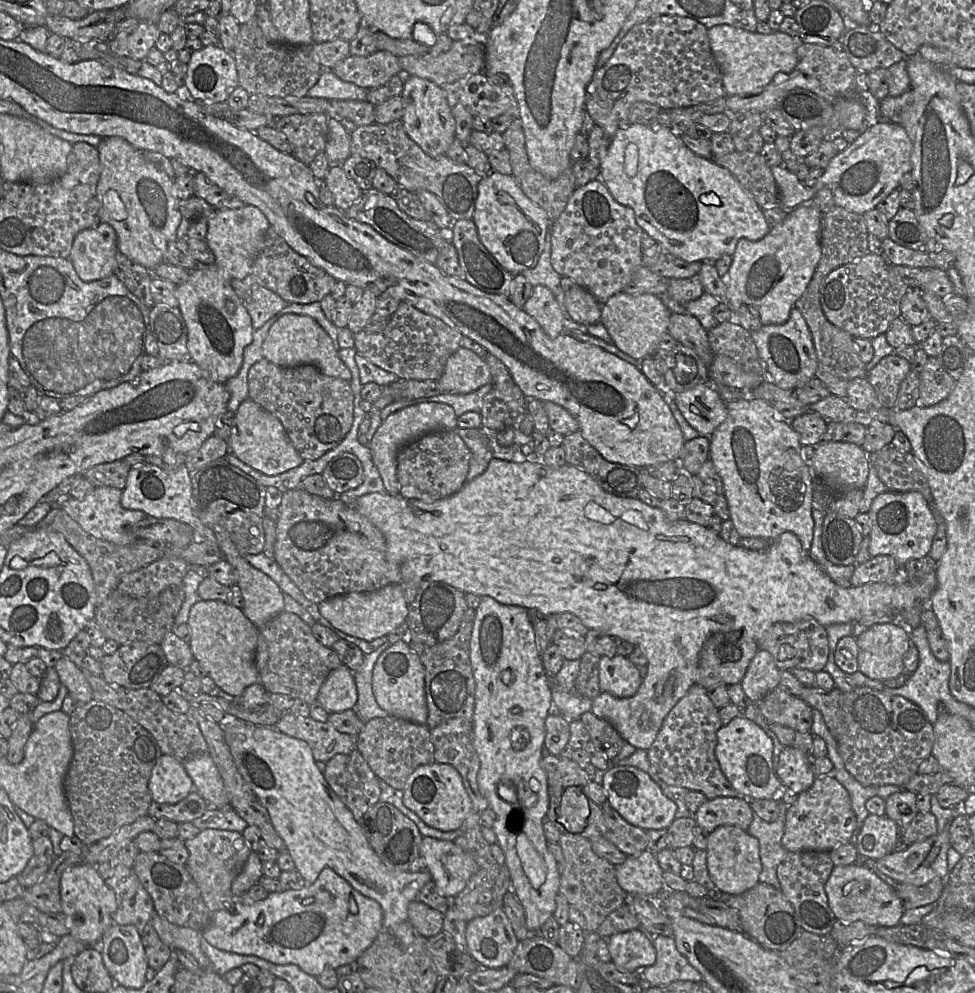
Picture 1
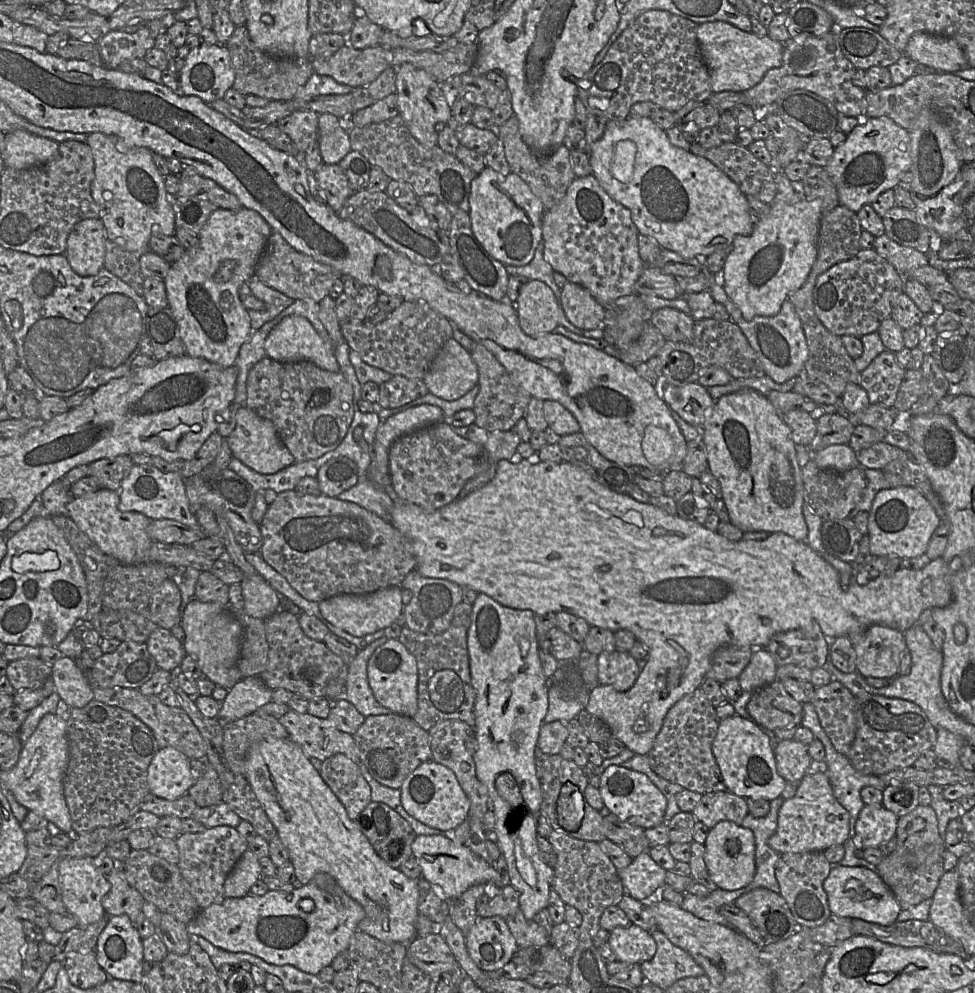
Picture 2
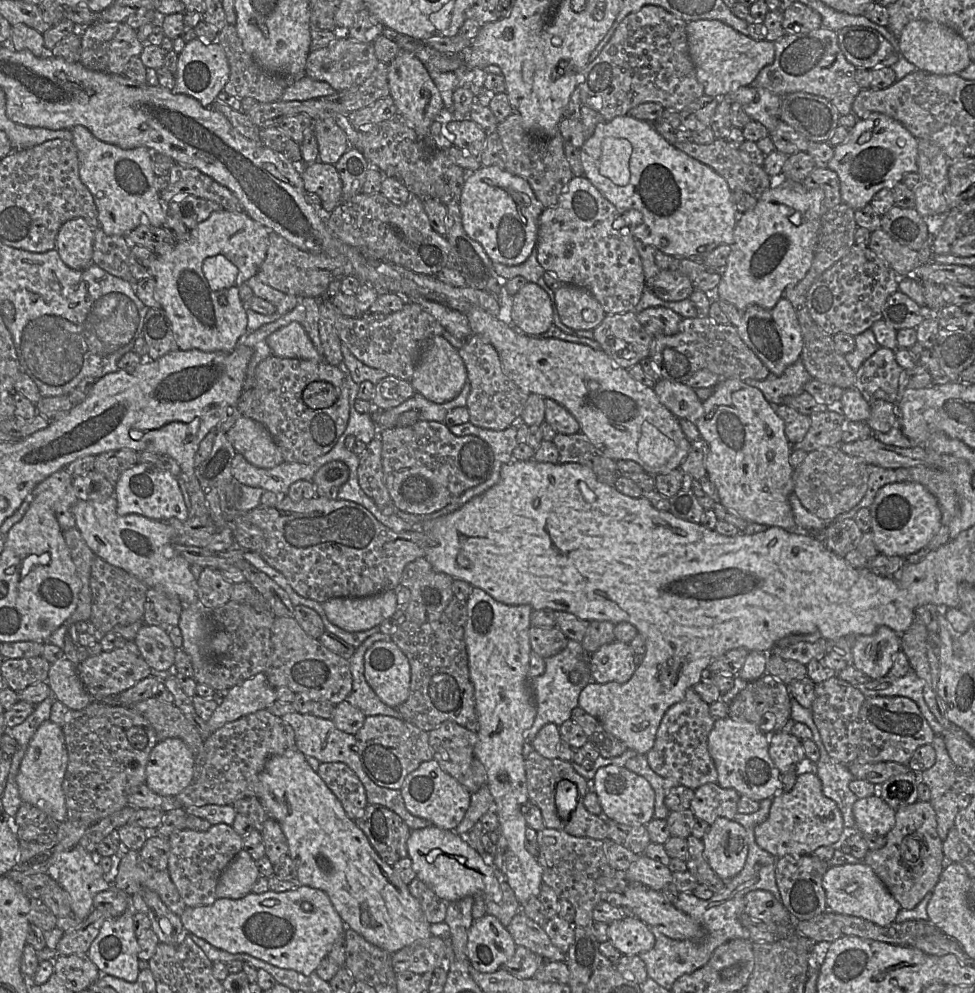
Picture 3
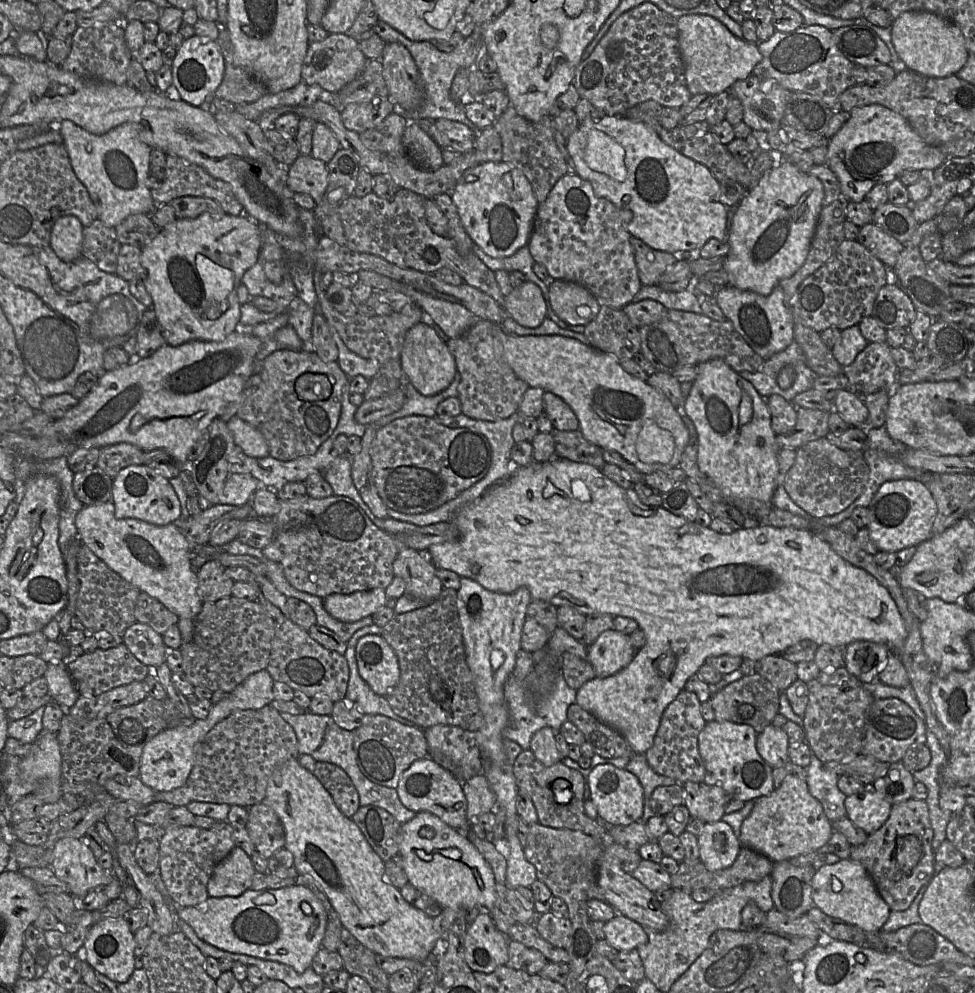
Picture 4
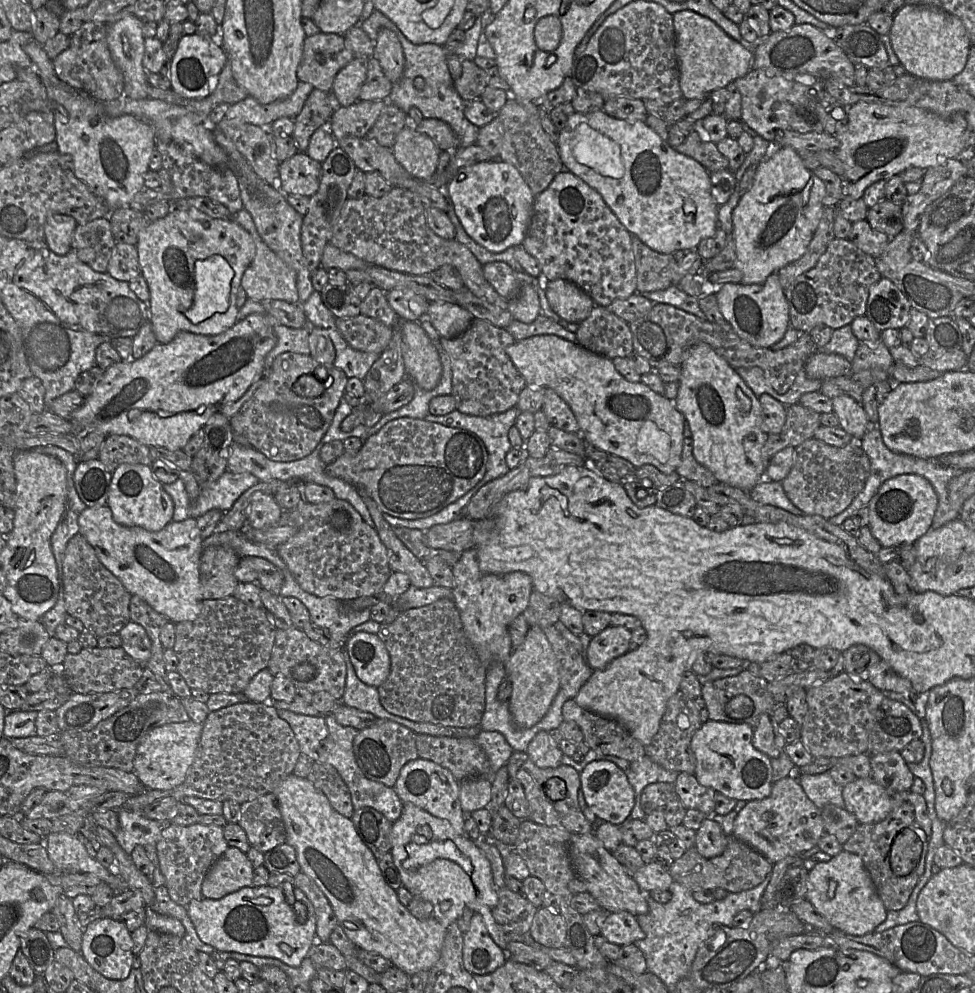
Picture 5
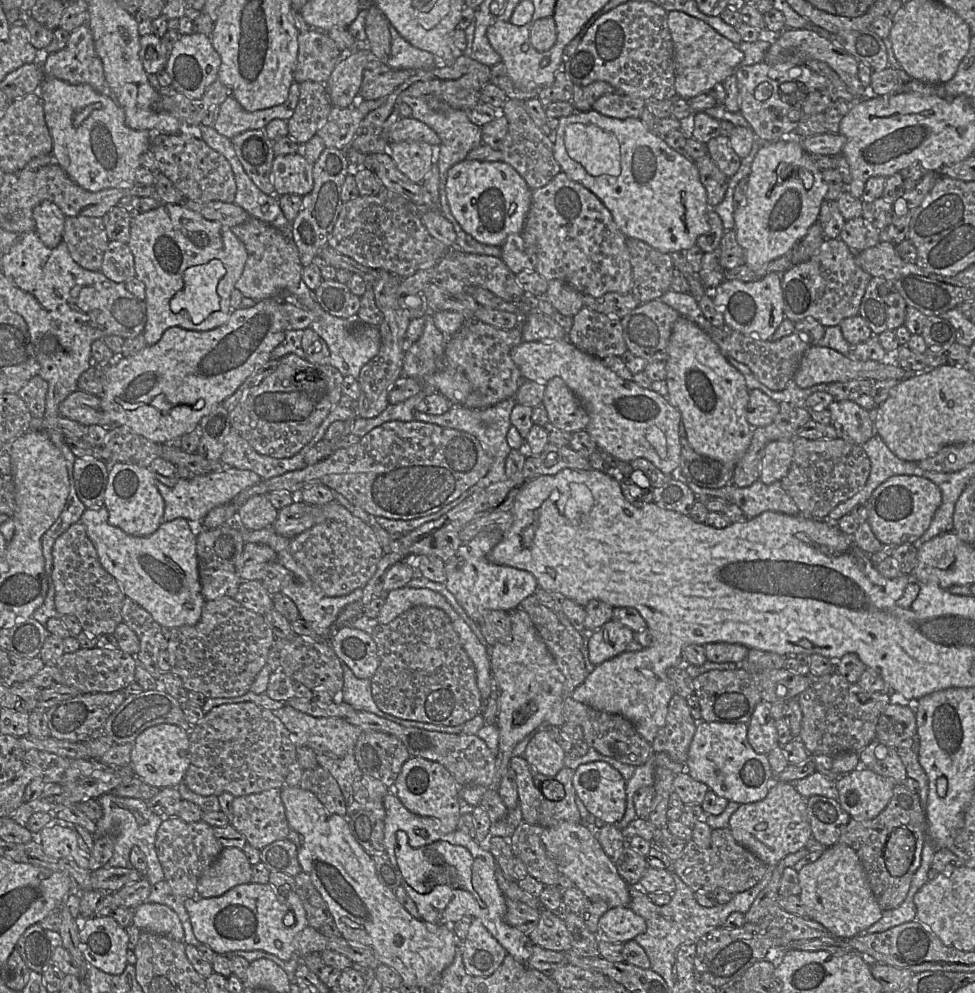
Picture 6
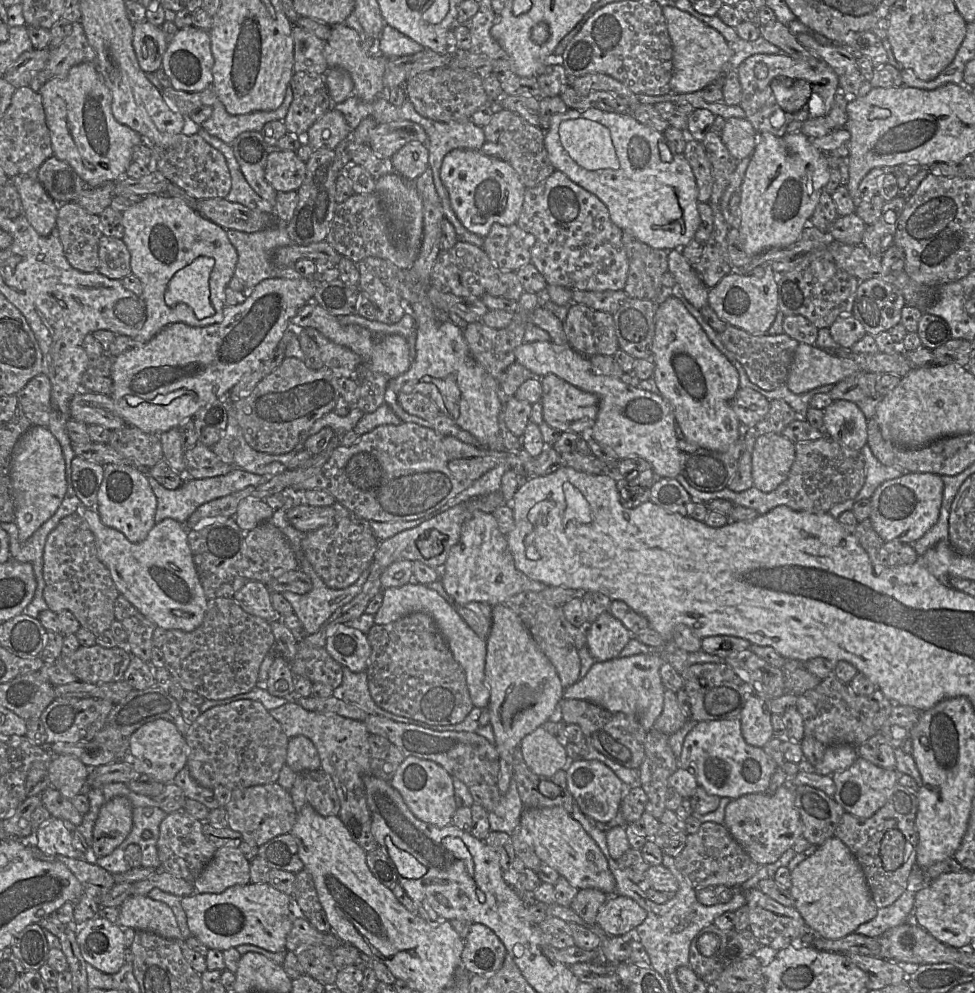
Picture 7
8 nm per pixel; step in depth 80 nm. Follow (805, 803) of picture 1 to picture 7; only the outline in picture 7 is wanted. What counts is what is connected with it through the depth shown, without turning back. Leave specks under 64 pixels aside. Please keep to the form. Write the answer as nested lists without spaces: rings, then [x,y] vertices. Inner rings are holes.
[[[783,784],[774,792],[746,794],[726,806],[724,825],[759,866],[776,862],[802,837],[802,823],[795,806],[794,790]]]

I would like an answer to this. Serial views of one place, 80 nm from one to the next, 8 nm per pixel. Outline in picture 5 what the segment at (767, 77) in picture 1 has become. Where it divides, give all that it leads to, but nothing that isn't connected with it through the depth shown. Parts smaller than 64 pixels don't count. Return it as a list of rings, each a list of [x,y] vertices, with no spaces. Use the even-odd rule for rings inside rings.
[[[690,10],[673,14],[679,85],[683,98],[700,98],[744,77],[752,68],[754,52],[730,37],[711,19]]]

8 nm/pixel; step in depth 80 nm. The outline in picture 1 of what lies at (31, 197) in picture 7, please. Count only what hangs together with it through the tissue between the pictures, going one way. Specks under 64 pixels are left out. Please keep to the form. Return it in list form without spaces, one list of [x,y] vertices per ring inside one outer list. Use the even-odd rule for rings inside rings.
[[[107,223],[79,232],[72,244],[69,260],[85,282],[100,280],[114,274],[117,235]]]

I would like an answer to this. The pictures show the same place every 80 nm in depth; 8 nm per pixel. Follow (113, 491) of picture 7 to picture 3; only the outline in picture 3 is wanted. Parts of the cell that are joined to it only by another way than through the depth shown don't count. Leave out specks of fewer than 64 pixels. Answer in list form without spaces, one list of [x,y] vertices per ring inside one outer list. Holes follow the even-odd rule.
[[[138,463],[121,473],[114,485],[117,513],[121,516],[139,514],[151,520],[167,522],[172,518],[185,521],[189,518],[178,480],[169,471],[151,463]]]

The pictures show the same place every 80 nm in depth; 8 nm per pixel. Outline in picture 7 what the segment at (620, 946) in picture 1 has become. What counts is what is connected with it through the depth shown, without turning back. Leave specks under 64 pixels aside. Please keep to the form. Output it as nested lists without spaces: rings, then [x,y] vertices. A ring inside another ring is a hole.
[[[616,894],[598,911],[596,925],[609,936],[623,936],[633,934],[646,917],[647,912],[633,899]]]

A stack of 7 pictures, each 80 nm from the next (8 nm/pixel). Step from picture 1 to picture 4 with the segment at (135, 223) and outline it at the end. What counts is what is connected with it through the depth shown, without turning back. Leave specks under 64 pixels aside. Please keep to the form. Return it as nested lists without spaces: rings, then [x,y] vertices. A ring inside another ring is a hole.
[[[68,120],[55,124],[73,171],[87,189],[100,221],[115,228],[129,215],[150,215],[155,210],[151,190],[147,186],[152,148],[139,139],[138,124],[126,122],[102,135],[91,134]]]

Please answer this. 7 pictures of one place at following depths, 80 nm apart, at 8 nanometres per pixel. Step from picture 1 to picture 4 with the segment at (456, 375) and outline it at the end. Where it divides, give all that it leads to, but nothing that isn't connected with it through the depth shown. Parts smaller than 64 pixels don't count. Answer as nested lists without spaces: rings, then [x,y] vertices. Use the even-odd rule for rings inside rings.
[[[422,322],[414,325],[406,333],[400,361],[405,382],[410,383],[424,396],[434,396],[442,392],[454,381],[457,374],[455,359],[446,343],[432,327]]]

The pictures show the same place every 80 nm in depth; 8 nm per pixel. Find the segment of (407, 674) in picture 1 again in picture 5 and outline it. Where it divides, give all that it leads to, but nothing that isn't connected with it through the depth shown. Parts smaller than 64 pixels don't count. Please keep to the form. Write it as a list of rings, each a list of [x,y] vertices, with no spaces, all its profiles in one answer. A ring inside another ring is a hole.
[[[358,632],[343,645],[357,677],[367,685],[378,688],[388,678],[390,655],[377,634]]]

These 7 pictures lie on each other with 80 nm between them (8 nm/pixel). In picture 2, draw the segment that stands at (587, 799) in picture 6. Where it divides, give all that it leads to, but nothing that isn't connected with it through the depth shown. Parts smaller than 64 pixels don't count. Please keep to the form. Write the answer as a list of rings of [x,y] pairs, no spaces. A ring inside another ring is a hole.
[[[611,765],[600,775],[599,790],[605,810],[621,821],[643,829],[657,827],[664,823],[667,799],[646,774],[622,765]]]

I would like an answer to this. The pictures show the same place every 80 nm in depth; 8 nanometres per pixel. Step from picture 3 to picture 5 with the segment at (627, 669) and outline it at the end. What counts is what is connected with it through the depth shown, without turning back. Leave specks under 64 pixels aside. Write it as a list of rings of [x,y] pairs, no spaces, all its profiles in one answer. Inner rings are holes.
[[[610,625],[592,637],[587,650],[588,665],[593,670],[606,668],[614,659],[629,651],[632,631]]]

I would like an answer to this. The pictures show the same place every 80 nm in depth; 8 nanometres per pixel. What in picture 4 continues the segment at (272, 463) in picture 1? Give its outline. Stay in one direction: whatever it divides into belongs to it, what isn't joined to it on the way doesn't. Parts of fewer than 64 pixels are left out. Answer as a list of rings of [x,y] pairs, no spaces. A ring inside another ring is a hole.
[[[234,416],[227,423],[236,446],[254,458],[269,456],[269,447],[263,435],[245,421]]]

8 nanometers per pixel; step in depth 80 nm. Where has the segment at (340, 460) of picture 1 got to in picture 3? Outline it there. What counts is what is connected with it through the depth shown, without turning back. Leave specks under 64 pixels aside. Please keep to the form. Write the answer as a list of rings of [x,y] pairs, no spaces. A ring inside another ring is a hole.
[[[332,461],[323,465],[312,479],[317,496],[338,499],[339,489],[347,482],[349,474],[349,467],[341,461]]]

